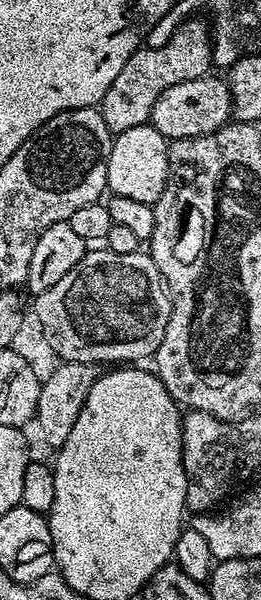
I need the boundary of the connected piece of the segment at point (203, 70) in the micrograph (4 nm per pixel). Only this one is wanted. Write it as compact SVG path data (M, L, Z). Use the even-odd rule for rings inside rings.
M185 18L178 26L178 30L174 30L166 46L157 48L141 46L126 62L126 66L118 70L118 78L110 82L110 90L106 90L104 99L98 105L106 126L114 134L130 130L130 126L149 123L154 102L158 102L160 95L170 90L170 86L178 86L178 82L190 82L199 76L209 75L214 64L213 29L207 19L206 21L192 19Z

